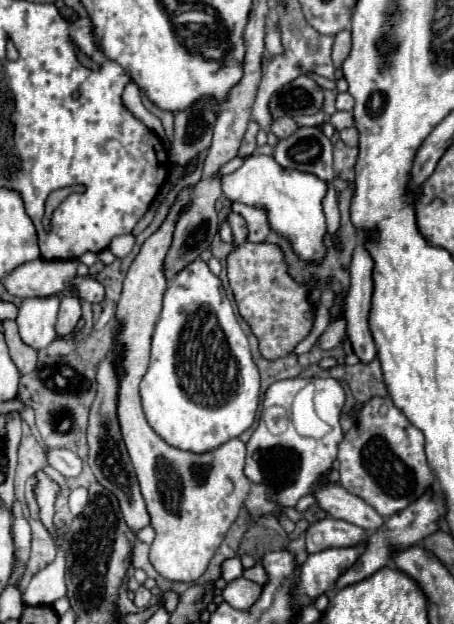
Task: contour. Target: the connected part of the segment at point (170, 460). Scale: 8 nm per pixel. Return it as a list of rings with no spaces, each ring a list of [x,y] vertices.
[[[192,185],[180,189],[166,221],[156,233],[152,233],[144,241],[140,253],[136,255],[134,263],[126,273],[122,297],[118,301],[116,311],[116,373],[120,381],[118,421],[126,449],[140,481],[140,489],[144,493],[148,513],[152,517],[152,527],[156,529],[156,539],[150,547],[150,563],[168,581],[194,581],[206,571],[210,559],[224,541],[250,491],[250,481],[242,473],[246,445],[240,439],[230,439],[218,449],[202,455],[176,449],[168,445],[150,427],[140,405],[138,385],[148,369],[150,337],[154,333],[156,319],[160,317],[162,295],[166,289],[164,257],[172,247],[172,233],[176,229],[176,221],[190,203],[192,191]]]

